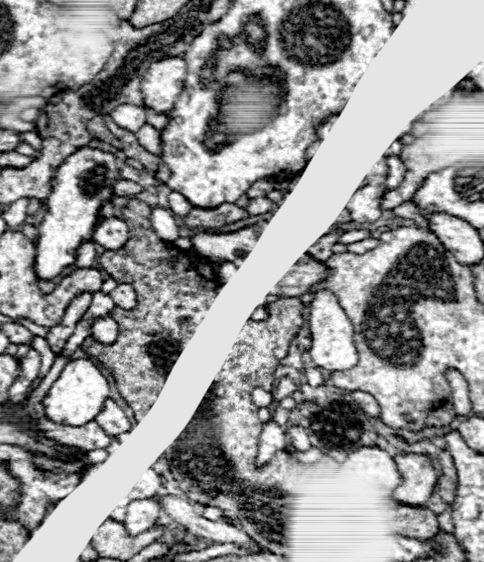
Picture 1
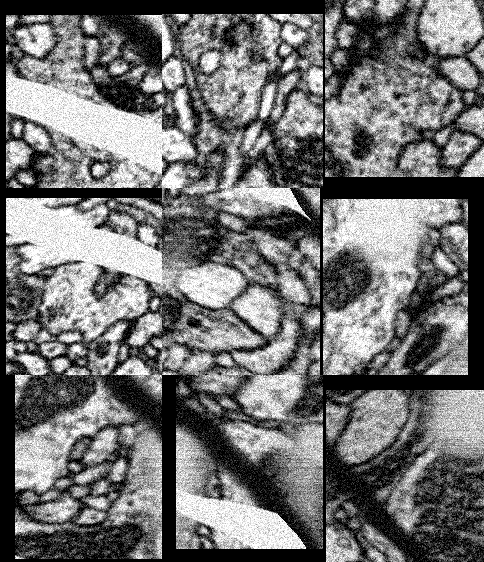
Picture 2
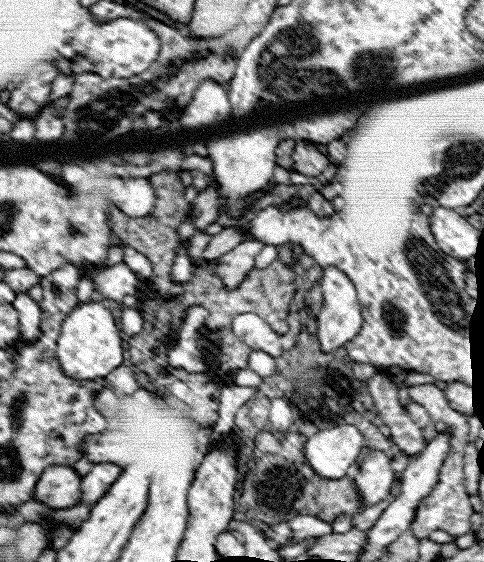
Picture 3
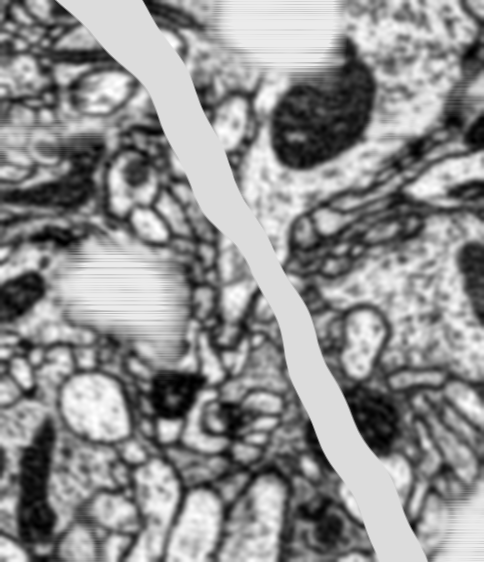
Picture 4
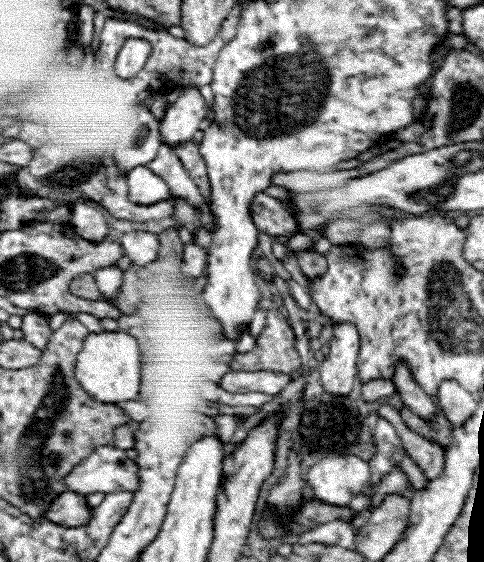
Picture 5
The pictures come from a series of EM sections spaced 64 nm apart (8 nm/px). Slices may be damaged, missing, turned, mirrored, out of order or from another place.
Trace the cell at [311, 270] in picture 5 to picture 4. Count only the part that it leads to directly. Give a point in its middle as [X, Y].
[334, 268]

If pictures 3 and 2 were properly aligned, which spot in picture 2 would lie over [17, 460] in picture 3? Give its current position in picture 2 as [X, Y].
[377, 136]

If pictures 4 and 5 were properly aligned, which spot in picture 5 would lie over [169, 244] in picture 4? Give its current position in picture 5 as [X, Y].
[166, 196]

